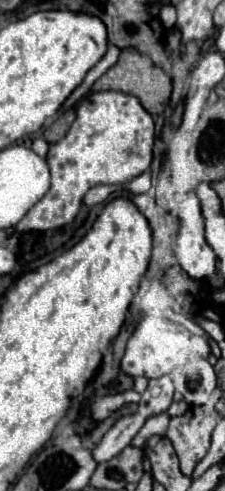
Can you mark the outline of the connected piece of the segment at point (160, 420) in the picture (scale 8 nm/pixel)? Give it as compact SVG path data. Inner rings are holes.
M162 413L162 415L156 415L156 417L150 417L144 427L138 431L138 435L132 439L132 445L134 447L142 447L152 435L160 435L164 437L166 435L166 429L168 429L168 421L170 421L170 415Z

